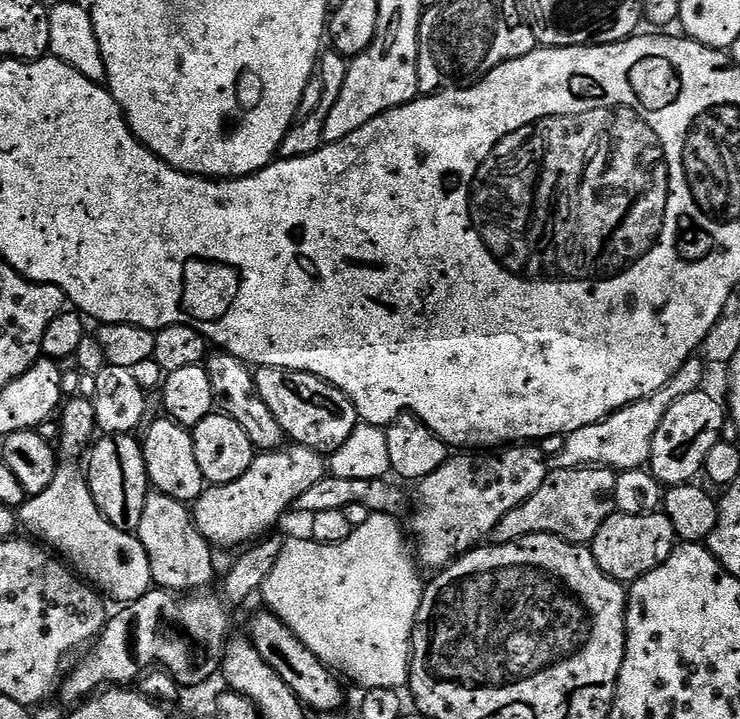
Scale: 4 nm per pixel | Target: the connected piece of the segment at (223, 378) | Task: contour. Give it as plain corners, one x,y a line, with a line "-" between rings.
223,350
213,351
207,357
206,367
210,374
210,386
214,386
216,408
223,415
234,418
234,422
246,430
246,438
250,438
253,449
257,453
278,452
285,447
286,437
282,426
278,426
278,418
270,414
270,406
266,406
266,402
262,402
262,394
258,394
255,371
243,360

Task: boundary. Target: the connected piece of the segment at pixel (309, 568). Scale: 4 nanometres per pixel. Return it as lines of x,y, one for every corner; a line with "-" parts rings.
373,512
365,525
353,528
350,538
346,538
346,542
341,544
319,544
317,540
311,538
305,538
305,540
285,539
282,554
278,554
278,562
274,562
274,570
270,570
262,589
263,607
274,613
298,637
302,646
306,646
306,650
310,650
323,664
327,664
337,673
343,674
345,677
348,675
354,683
361,684
361,689
364,690
370,688
404,690
408,688
408,675
412,665
412,631
416,625
416,615
420,609
420,599
424,597
426,584
423,579
420,581
421,569
417,567
410,555
410,544
406,539
405,529
404,532
400,529
400,522
395,516

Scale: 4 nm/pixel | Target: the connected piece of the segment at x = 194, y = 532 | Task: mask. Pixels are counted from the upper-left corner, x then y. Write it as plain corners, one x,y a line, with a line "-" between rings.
152,490
142,506
142,522
138,529
141,545
150,560
152,583
177,594
196,594
216,576
212,565
213,545
201,534
189,505
178,502
166,494

